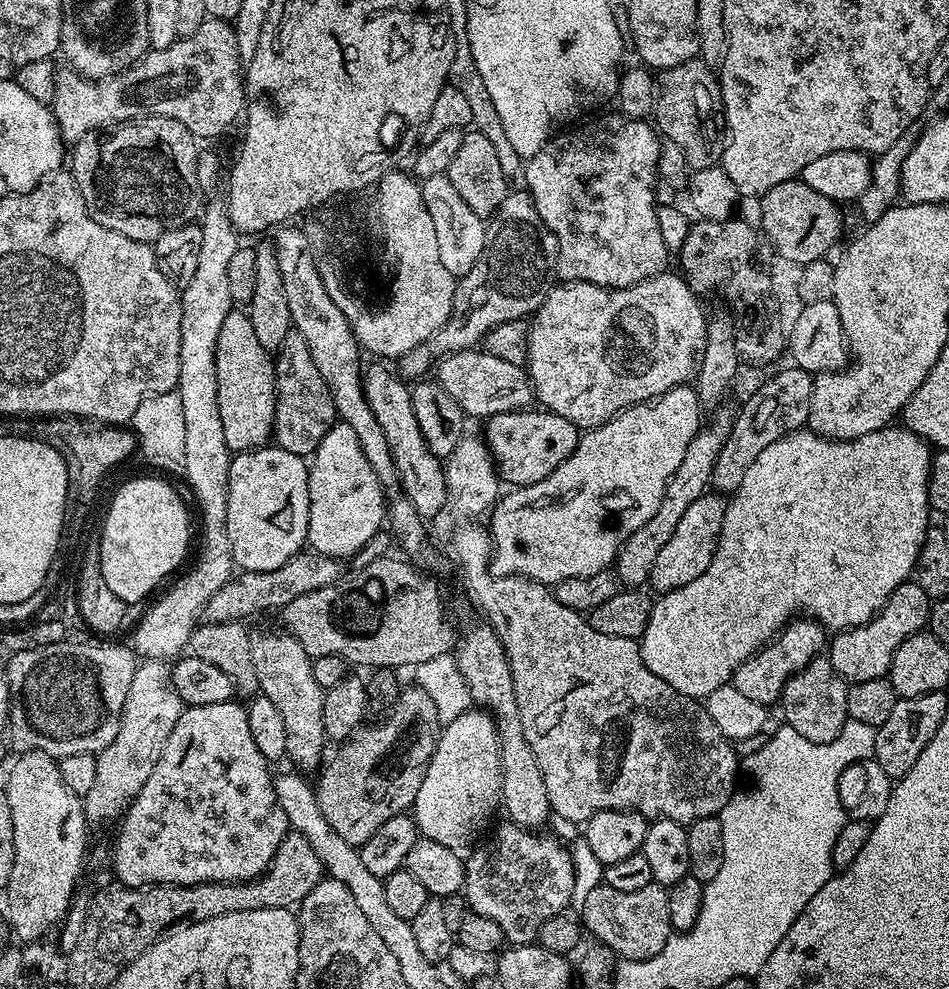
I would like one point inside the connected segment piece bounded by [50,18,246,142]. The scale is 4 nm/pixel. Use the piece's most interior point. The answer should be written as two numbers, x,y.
197,80

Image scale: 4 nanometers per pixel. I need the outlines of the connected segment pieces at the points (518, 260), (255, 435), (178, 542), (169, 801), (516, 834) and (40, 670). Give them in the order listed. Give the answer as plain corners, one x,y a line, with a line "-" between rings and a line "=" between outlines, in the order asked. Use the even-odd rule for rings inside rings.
526,190
519,191
509,191
500,209
487,221
484,249
478,262
470,266
466,275
459,277
450,318
425,344
399,357
401,377
423,377
427,373
424,371
428,367
429,371
439,357
476,348
494,326
531,317
547,298
557,275
556,259
560,247
552,231
542,222
532,195
=
233,310
223,319
214,370
218,384
218,418
222,418
228,451
235,454
265,447
273,439
276,365
270,353
258,343
254,322
250,322
247,311
=
142,474
137,484
121,492
111,517
106,520
104,554
100,558
106,586
110,586
111,592
118,594
125,605
147,601
153,595
151,592
177,571
175,568
187,552
188,508
183,498
166,481
=
227,700
218,702
214,706
185,707
178,718
178,726
174,726
170,738
166,738
166,746
162,750
162,758
158,758
158,766
150,770
150,778
146,778
146,786
138,790
138,794
132,799
119,821
120,833
117,834
116,845
112,848
112,868
116,871
115,879
125,884
127,888
146,888
154,884
177,884
178,886
200,884
200,852
240,852
240,856
232,856
232,864
244,864
244,872
240,872
240,882
256,879
252,875
252,868
260,868
263,872
268,869
272,855
276,853
282,838
288,835
290,829
286,814
282,814
282,806
278,806
273,773
268,773
270,761
260,753
254,738
250,738
247,707
243,703
236,703
=
504,822
504,825
493,834
492,841
489,844
482,845
472,857
469,855
464,865
464,887
462,889
462,895
467,900
469,909
477,912
482,918
490,918
490,922
498,922
505,941
512,946
533,943
539,937
542,922
561,915
567,909
564,907
569,907
572,904
572,895
574,894
574,862
572,861
571,851
567,847
563,848
554,837
540,835
544,834
536,830
519,828
517,824
511,822
=
61,642
42,646
38,650
13,652
8,665
8,731
6,739
12,743
13,753
44,752
59,758
70,754
97,754
114,741
129,693
130,682
138,657
124,644
68,644

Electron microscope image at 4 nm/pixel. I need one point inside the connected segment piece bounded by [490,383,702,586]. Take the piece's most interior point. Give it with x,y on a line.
572,524

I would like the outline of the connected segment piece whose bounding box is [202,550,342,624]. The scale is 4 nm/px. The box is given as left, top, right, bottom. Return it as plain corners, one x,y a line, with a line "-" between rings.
301,550
289,562
277,570
250,571
239,573
222,586
204,607
203,619
207,623
221,624
224,621
245,621
246,618
264,610
280,610
302,594
323,586
336,584
342,575
341,564
335,557
326,556
311,550

